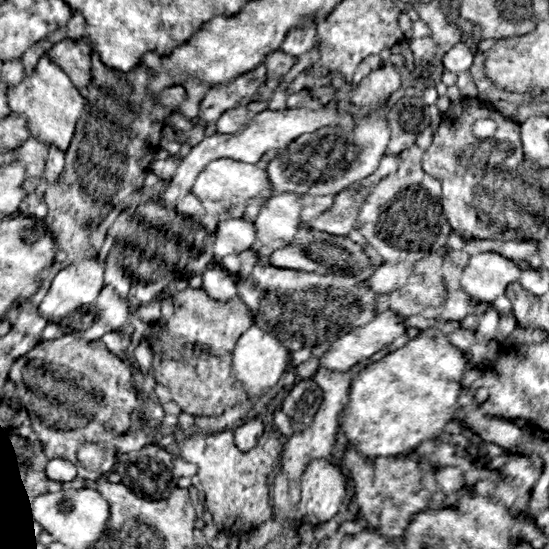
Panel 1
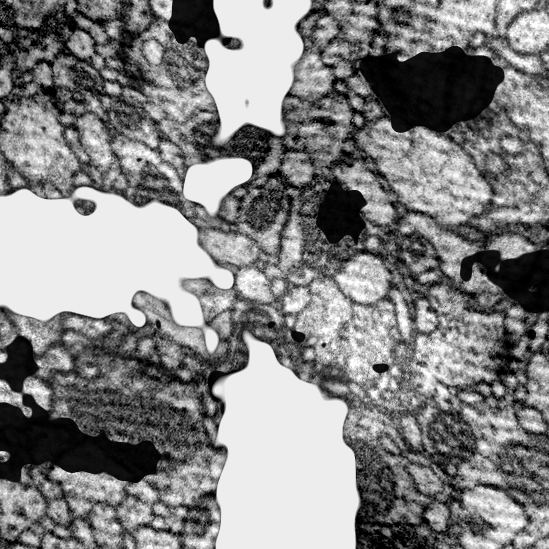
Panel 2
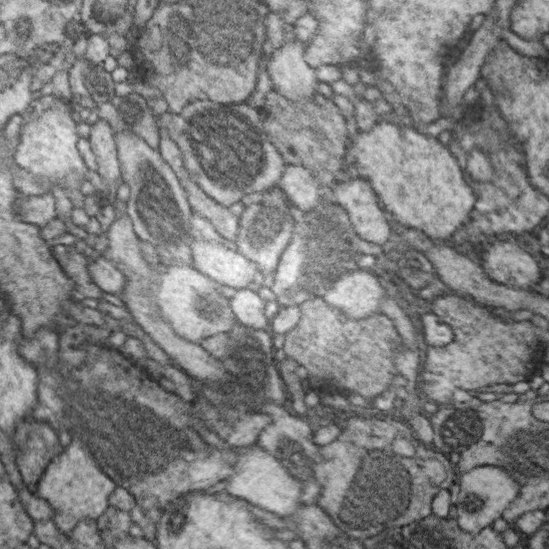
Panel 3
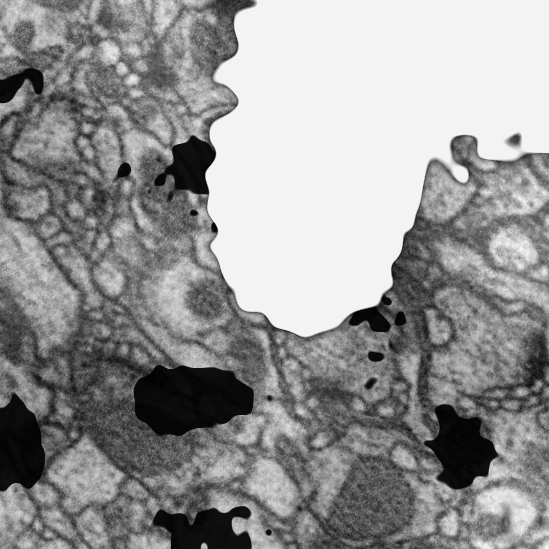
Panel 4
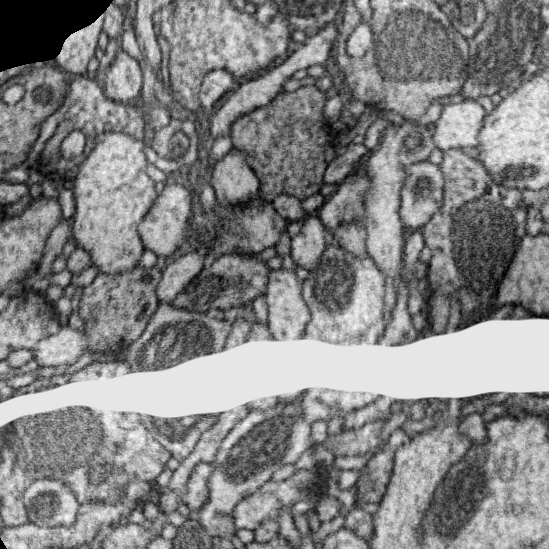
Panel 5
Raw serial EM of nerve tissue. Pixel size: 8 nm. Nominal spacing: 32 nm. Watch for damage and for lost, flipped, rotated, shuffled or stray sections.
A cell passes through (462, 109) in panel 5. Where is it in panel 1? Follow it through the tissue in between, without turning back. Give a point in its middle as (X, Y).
(73, 287)

